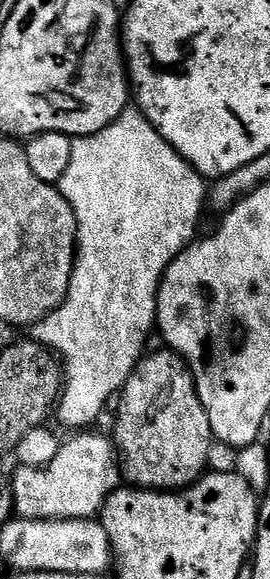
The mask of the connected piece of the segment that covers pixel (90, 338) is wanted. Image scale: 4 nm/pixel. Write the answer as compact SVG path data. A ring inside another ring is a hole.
M128 106L105 130L77 136L71 141L73 155L58 190L73 206L77 218L75 269L69 294L57 310L34 325L33 339L59 357L65 369L65 387L57 405L57 420L71 430L90 429L103 412L107 399L118 397L125 382L143 359L146 339L156 327L159 283L180 252L196 239L199 215L205 212L205 180L197 169L151 124L138 107Z

